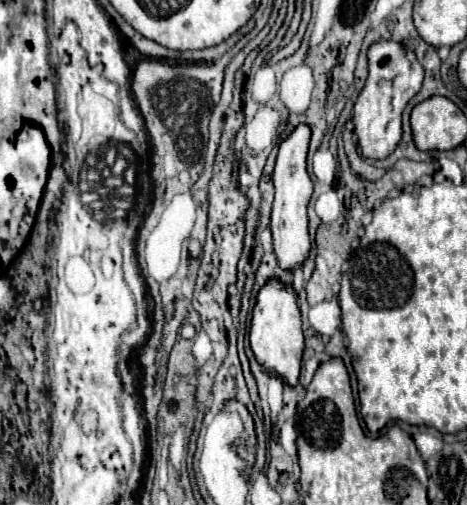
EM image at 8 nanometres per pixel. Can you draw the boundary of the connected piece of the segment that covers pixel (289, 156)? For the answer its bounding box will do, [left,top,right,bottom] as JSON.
[270,123,312,269]

